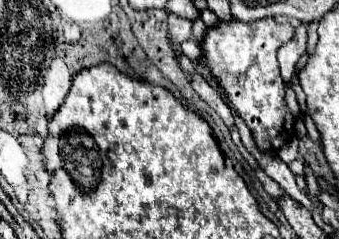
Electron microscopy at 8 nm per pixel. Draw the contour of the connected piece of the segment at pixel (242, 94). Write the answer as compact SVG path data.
M274 18L258 22L220 22L208 28L202 42L202 64L212 70L220 86L226 90L230 106L240 112L248 128L252 130L254 142L262 150L278 150L292 134L294 116L284 100L284 84L278 72L276 50L294 36L290 24L278 24Z

